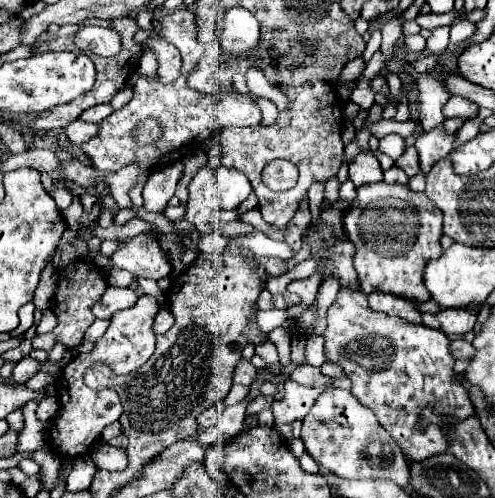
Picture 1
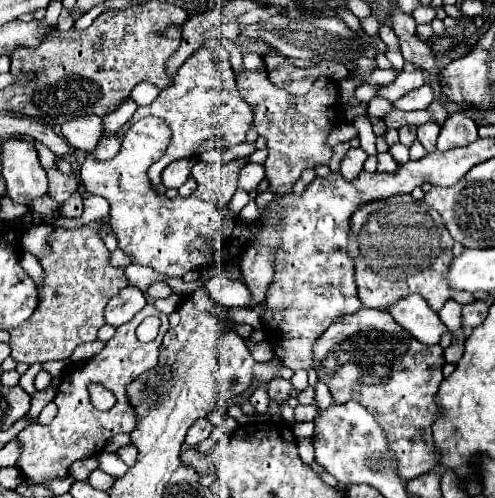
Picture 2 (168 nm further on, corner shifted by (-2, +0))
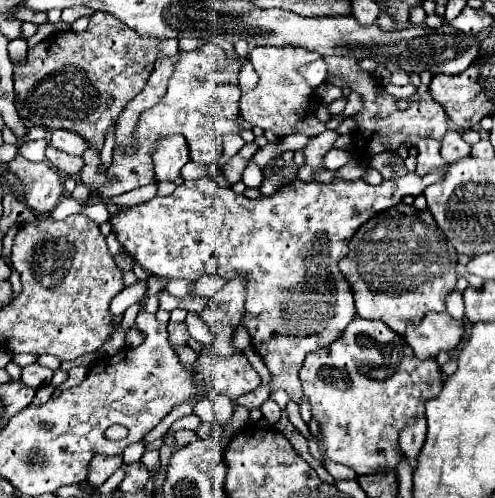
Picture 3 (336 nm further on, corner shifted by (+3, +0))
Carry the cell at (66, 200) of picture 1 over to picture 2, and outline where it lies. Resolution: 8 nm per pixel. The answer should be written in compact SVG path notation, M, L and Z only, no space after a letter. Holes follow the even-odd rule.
M34 141L34 147L36 147L38 155L40 155L40 163L42 163L44 169L50 169L52 165L56 165L56 155L52 155L52 151L50 151L46 145Z

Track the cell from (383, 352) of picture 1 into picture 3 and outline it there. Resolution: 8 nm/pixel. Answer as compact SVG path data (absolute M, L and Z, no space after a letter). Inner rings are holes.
M355 317L337 341L333 341L325 349L309 353L299 371L299 379L303 383L303 393L311 401L313 417L321 423L327 457L351 467L357 475L395 471L401 461L401 429L423 417L425 401L435 397L443 389L443 373L435 357L419 359L407 345L407 341L395 331L389 331L383 321L363 317Z

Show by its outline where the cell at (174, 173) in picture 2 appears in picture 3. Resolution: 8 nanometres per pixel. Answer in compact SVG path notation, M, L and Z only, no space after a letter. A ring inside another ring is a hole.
M181 135L165 137L159 141L153 155L155 161L155 179L157 181L175 181L181 173L181 167L189 161L187 143Z

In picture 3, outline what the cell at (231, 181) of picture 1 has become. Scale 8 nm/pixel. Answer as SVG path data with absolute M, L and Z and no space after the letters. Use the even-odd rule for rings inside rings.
M253 161L247 165L247 169L245 169L245 173L243 173L243 183L247 185L247 187L259 187L261 185L261 181L263 181L263 169L261 167L257 167Z

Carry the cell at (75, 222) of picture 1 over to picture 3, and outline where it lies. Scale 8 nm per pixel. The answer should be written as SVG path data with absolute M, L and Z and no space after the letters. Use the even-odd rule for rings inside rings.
M17 155L9 163L9 169L17 173L27 185L25 203L33 211L49 213L59 203L63 195L63 181L59 177L59 171L53 171L53 167L49 167L45 161L33 163Z

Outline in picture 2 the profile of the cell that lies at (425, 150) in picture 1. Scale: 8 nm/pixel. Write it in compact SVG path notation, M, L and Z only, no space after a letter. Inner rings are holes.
M454 113L446 119L440 137L438 137L438 149L448 151L454 147L470 145L478 139L478 126L472 119L464 117L462 113Z

